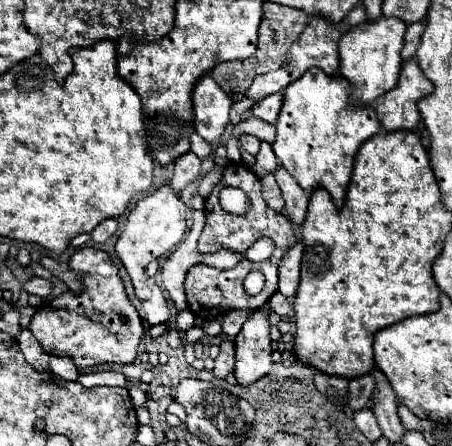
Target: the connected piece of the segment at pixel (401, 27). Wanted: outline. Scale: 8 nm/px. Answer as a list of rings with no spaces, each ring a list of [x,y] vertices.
[[[382,15],[380,19],[374,21],[364,21],[358,27],[350,29],[348,33],[342,35],[338,49],[340,49],[340,75],[350,79],[354,85],[354,97],[370,105],[376,97],[384,95],[392,87],[396,87],[402,57],[400,49],[404,43],[404,33],[406,33],[406,23],[400,21],[398,17],[386,17]]]

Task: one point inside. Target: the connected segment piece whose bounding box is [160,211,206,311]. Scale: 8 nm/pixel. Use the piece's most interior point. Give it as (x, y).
(173, 272)

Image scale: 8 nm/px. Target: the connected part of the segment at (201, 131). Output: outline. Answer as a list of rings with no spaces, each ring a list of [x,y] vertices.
[[[204,75],[192,91],[194,131],[208,143],[214,143],[224,133],[230,105],[232,101],[220,85],[210,75]]]

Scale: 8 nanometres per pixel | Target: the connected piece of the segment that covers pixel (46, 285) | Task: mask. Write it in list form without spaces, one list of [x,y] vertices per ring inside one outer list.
[[[32,277],[32,279],[28,279],[28,281],[24,283],[24,289],[26,289],[28,293],[46,297],[46,295],[50,295],[52,285],[50,285],[50,281],[46,281],[46,279],[42,279],[42,277]]]

